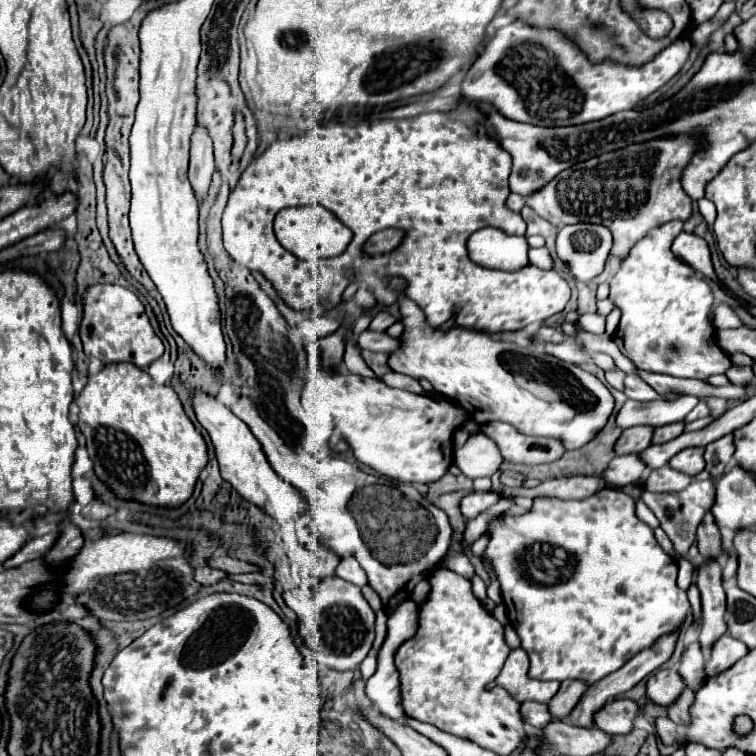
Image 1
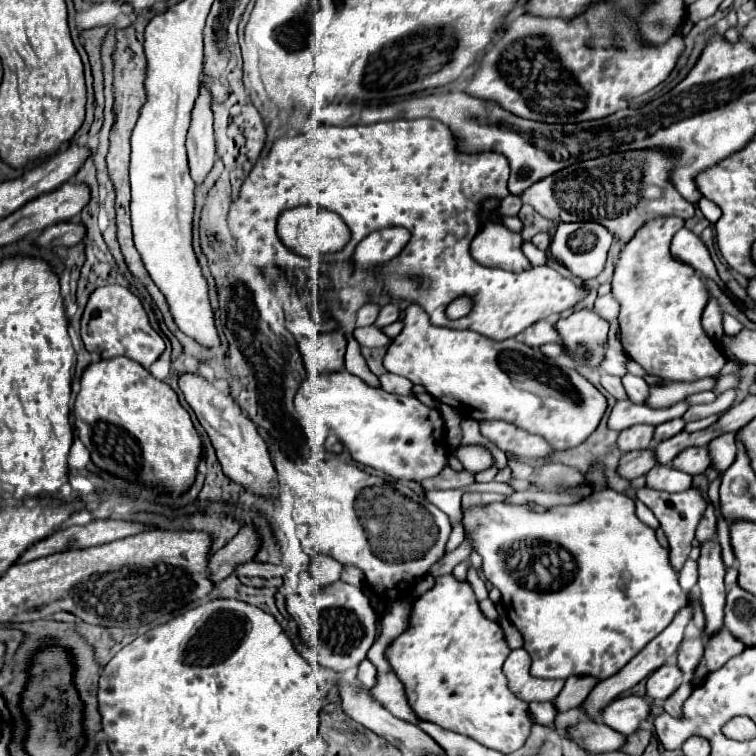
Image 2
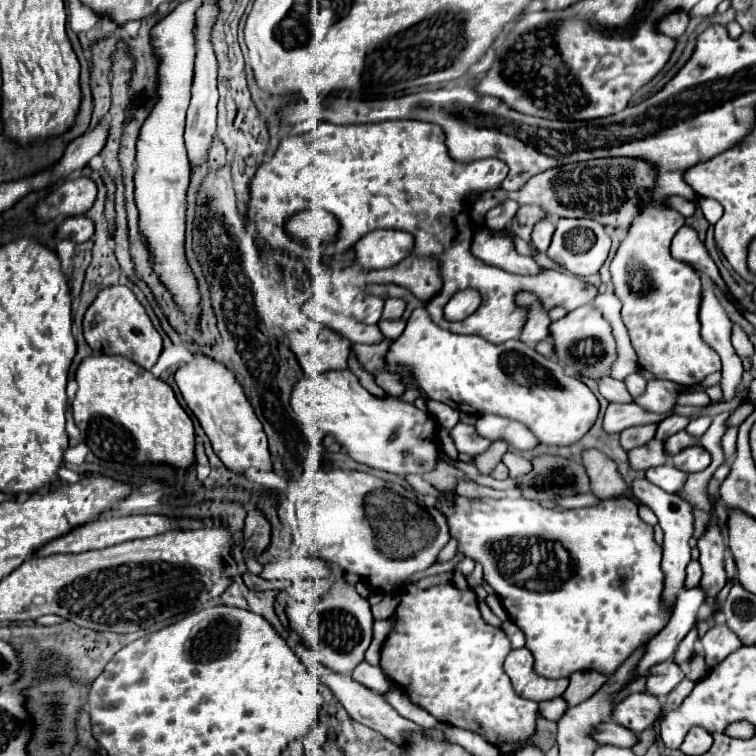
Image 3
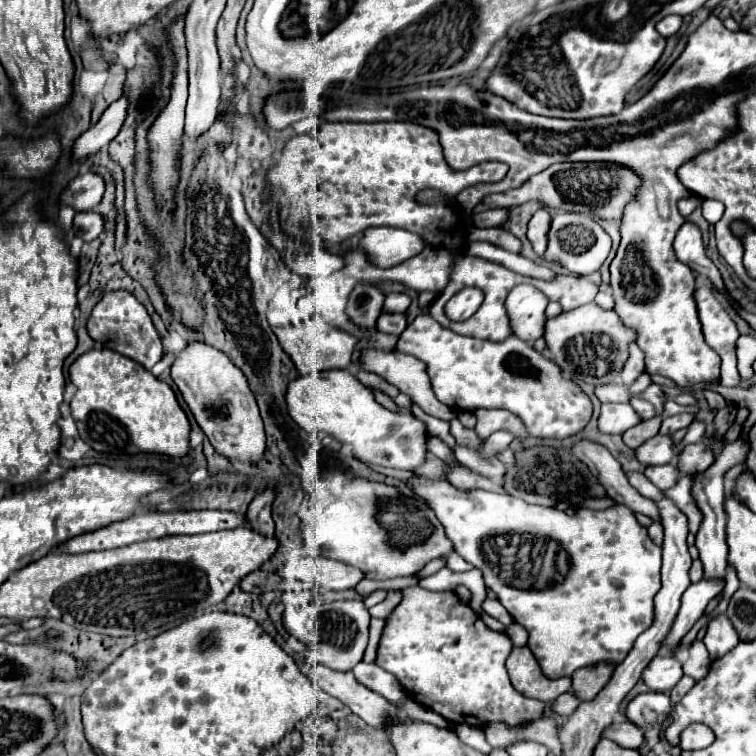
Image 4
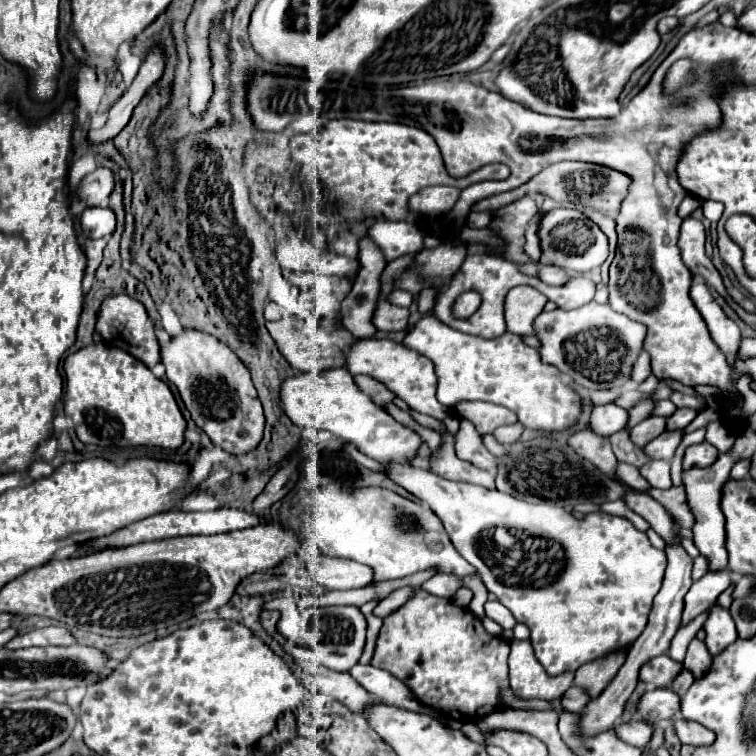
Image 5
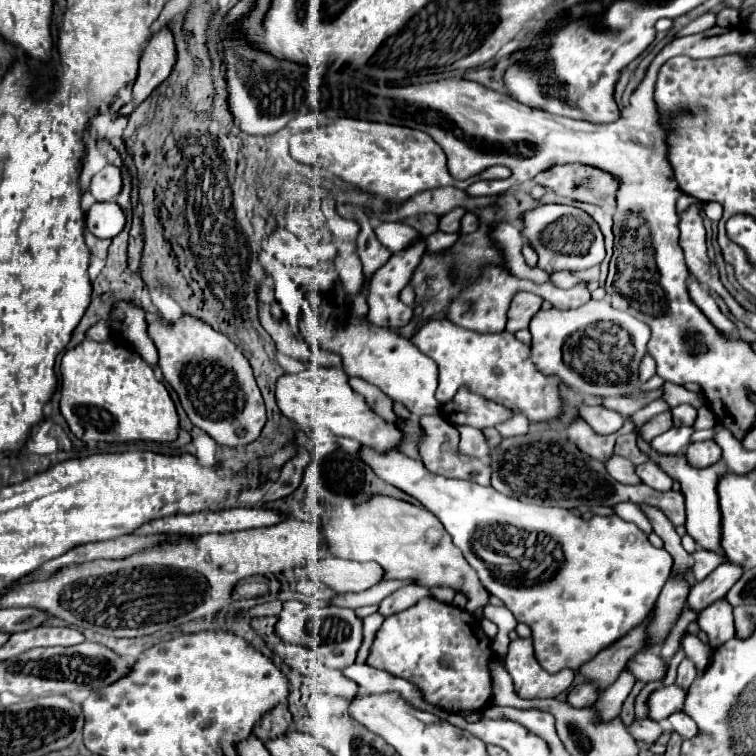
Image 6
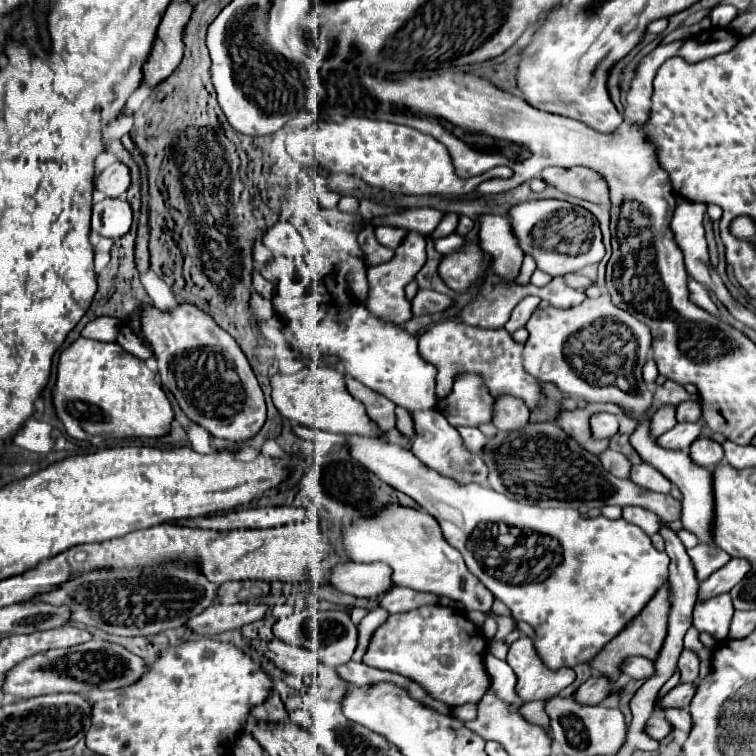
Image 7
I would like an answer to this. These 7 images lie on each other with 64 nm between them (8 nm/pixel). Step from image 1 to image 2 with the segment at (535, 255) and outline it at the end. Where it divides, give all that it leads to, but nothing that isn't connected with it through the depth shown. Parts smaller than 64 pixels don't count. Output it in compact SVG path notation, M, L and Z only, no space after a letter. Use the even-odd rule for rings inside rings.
M524 242L524 254L526 254L526 258L530 260L530 264L532 264L532 266L544 266L544 264L546 264L546 260L548 260L546 252L542 252L542 250L534 248L534 246L532 246L532 242Z

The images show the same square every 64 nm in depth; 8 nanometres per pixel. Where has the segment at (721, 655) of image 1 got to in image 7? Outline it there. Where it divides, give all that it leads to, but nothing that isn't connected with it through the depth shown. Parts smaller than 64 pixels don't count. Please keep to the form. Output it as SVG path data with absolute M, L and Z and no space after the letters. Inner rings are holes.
M720 594L706 602L696 602L694 628L700 632L708 632L718 642L724 642L728 638L732 614L734 608L730 602L730 594Z

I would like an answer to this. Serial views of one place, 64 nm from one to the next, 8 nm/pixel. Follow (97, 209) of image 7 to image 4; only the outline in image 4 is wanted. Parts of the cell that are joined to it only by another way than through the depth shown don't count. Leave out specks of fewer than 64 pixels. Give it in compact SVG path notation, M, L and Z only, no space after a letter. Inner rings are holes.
M78 212L74 216L74 222L72 222L78 230L78 236L84 240L84 242L92 242L94 238L98 238L102 234L102 216L96 214L96 212Z

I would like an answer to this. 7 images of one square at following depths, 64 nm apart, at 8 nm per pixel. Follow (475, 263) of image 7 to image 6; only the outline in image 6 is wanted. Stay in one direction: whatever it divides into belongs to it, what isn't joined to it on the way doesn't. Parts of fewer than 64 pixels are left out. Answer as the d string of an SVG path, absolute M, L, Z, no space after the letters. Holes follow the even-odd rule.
M434 232L434 234L430 234L428 238L426 238L426 248L430 250L430 252L440 252L440 250L446 250L446 248L450 248L454 242L456 242L456 238L458 238L458 234L448 234L448 232Z

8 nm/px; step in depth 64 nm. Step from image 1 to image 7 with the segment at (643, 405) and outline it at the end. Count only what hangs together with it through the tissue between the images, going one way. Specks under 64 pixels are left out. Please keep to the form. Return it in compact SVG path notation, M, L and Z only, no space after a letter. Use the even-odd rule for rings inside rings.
M608 412L592 414L590 428L592 428L594 438L610 438L618 432L618 418L614 414L608 414Z

